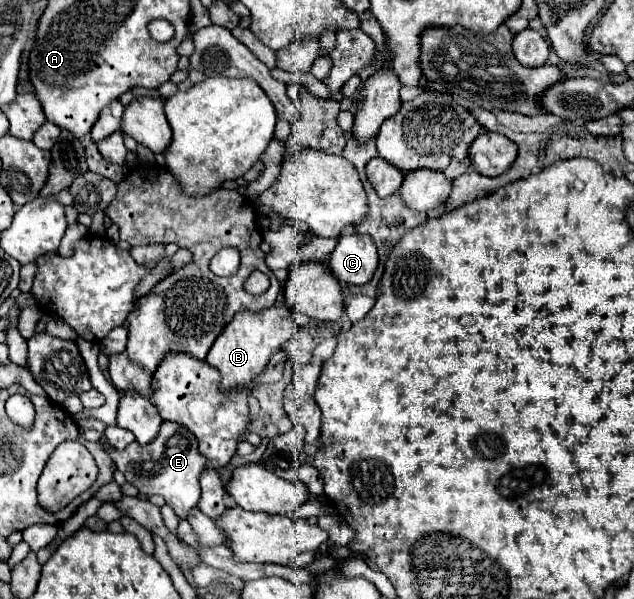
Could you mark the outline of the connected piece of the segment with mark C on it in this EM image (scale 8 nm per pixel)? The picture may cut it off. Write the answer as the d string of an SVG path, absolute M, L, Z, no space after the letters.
M345 234L325 262L325 268L341 284L367 284L373 278L377 260L377 248L369 236Z

